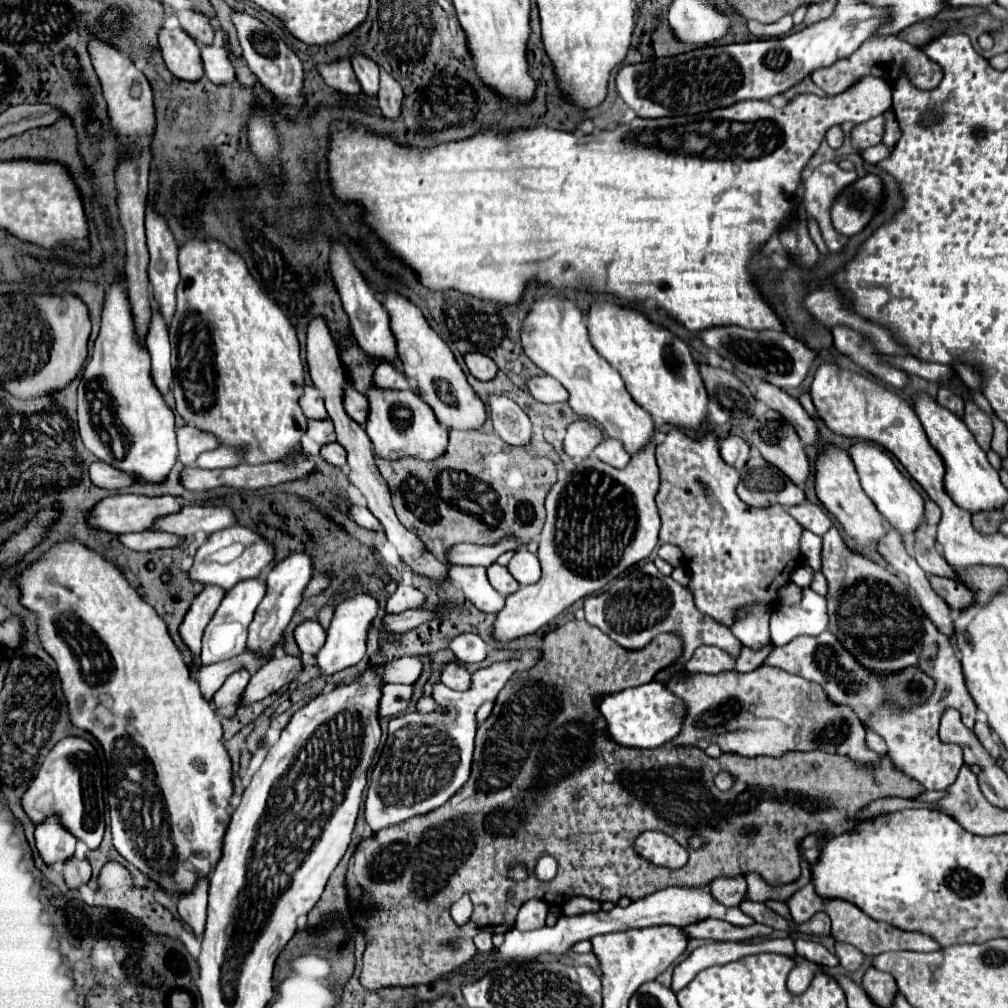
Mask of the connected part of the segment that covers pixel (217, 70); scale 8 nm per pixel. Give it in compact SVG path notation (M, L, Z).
M218 45L202 47L202 61L204 61L206 77L212 83L216 83L216 85L230 85L230 83L234 83L236 75L234 75L232 63L228 59L228 53L222 47L218 47Z

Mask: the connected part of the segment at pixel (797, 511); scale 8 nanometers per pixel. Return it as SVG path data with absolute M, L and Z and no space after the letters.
M810 501L802 503L802 505L794 505L788 509L788 513L804 527L804 529L810 529L812 533L816 535L824 535L834 523L832 519L828 517L828 513L820 507L820 505L814 505Z

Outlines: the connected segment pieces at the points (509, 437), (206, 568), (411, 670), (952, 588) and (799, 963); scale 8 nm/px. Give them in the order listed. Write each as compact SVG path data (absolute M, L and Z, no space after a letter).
M506 395L488 397L490 419L496 433L510 445L530 445L532 423L528 415Z
M236 525L212 533L212 537L204 545L200 545L194 557L194 565L190 569L190 579L200 581L204 585L220 585L222 589L230 591L236 583L258 577L262 569L272 563L272 559L274 559L274 545L270 541L266 541L262 535L258 535L248 527Z
M400 657L386 663L382 669L382 677L388 683L416 683L422 675L422 661L418 657Z
M930 575L930 583L932 583L932 589L934 589L940 597L946 599L946 603L948 603L948 607L950 607L952 611L960 611L960 609L964 609L966 605L972 603L972 593L970 593L964 585L956 583L954 579Z
M794 955L794 969L788 975L788 989L792 993L802 993L808 989L810 981L816 977L816 973L824 973L824 969L818 963L812 963L804 957Z

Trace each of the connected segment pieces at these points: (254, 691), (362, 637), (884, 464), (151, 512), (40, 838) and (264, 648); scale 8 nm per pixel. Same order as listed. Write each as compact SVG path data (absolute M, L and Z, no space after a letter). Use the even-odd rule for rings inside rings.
M288 653L276 655L274 659L264 663L260 671L256 671L256 675L252 675L242 703L250 705L276 693L280 687L290 683L302 669L304 669L304 663L298 655L288 655Z
M354 595L344 599L334 613L332 625L328 629L328 639L322 647L322 651L316 655L318 659L318 669L322 675L334 675L342 669L348 669L352 665L356 665L364 653L366 653L366 635L370 629L372 619L378 613L378 601L372 595Z
M854 441L848 447L848 453L856 465L858 475L860 475L862 489L874 501L878 511L888 519L888 523L892 527L896 527L900 531L900 535L912 537L912 533L916 531L916 527L920 525L920 519L924 515L924 499L912 487L912 483L898 471L890 453L872 441ZM886 481L890 481L890 483L886 483Z
M112 495L102 499L94 511L92 527L110 531L110 533L130 533L130 531L146 531L150 525L170 513L182 511L182 497L162 495L162 497L144 497L144 495Z
M46 819L42 825L38 825L34 837L36 849L48 867L54 867L56 863L64 863L74 857L76 839L56 819Z
M292 553L286 559L278 561L266 575L266 585L268 591L264 595L264 599L260 601L256 615L250 623L250 635L248 635L248 647L256 653L270 653L272 647L280 641L284 627L290 623L296 607L300 605L300 595L304 591L304 587L308 585L310 577L312 577L312 569L314 569L314 561L310 557L310 553Z

